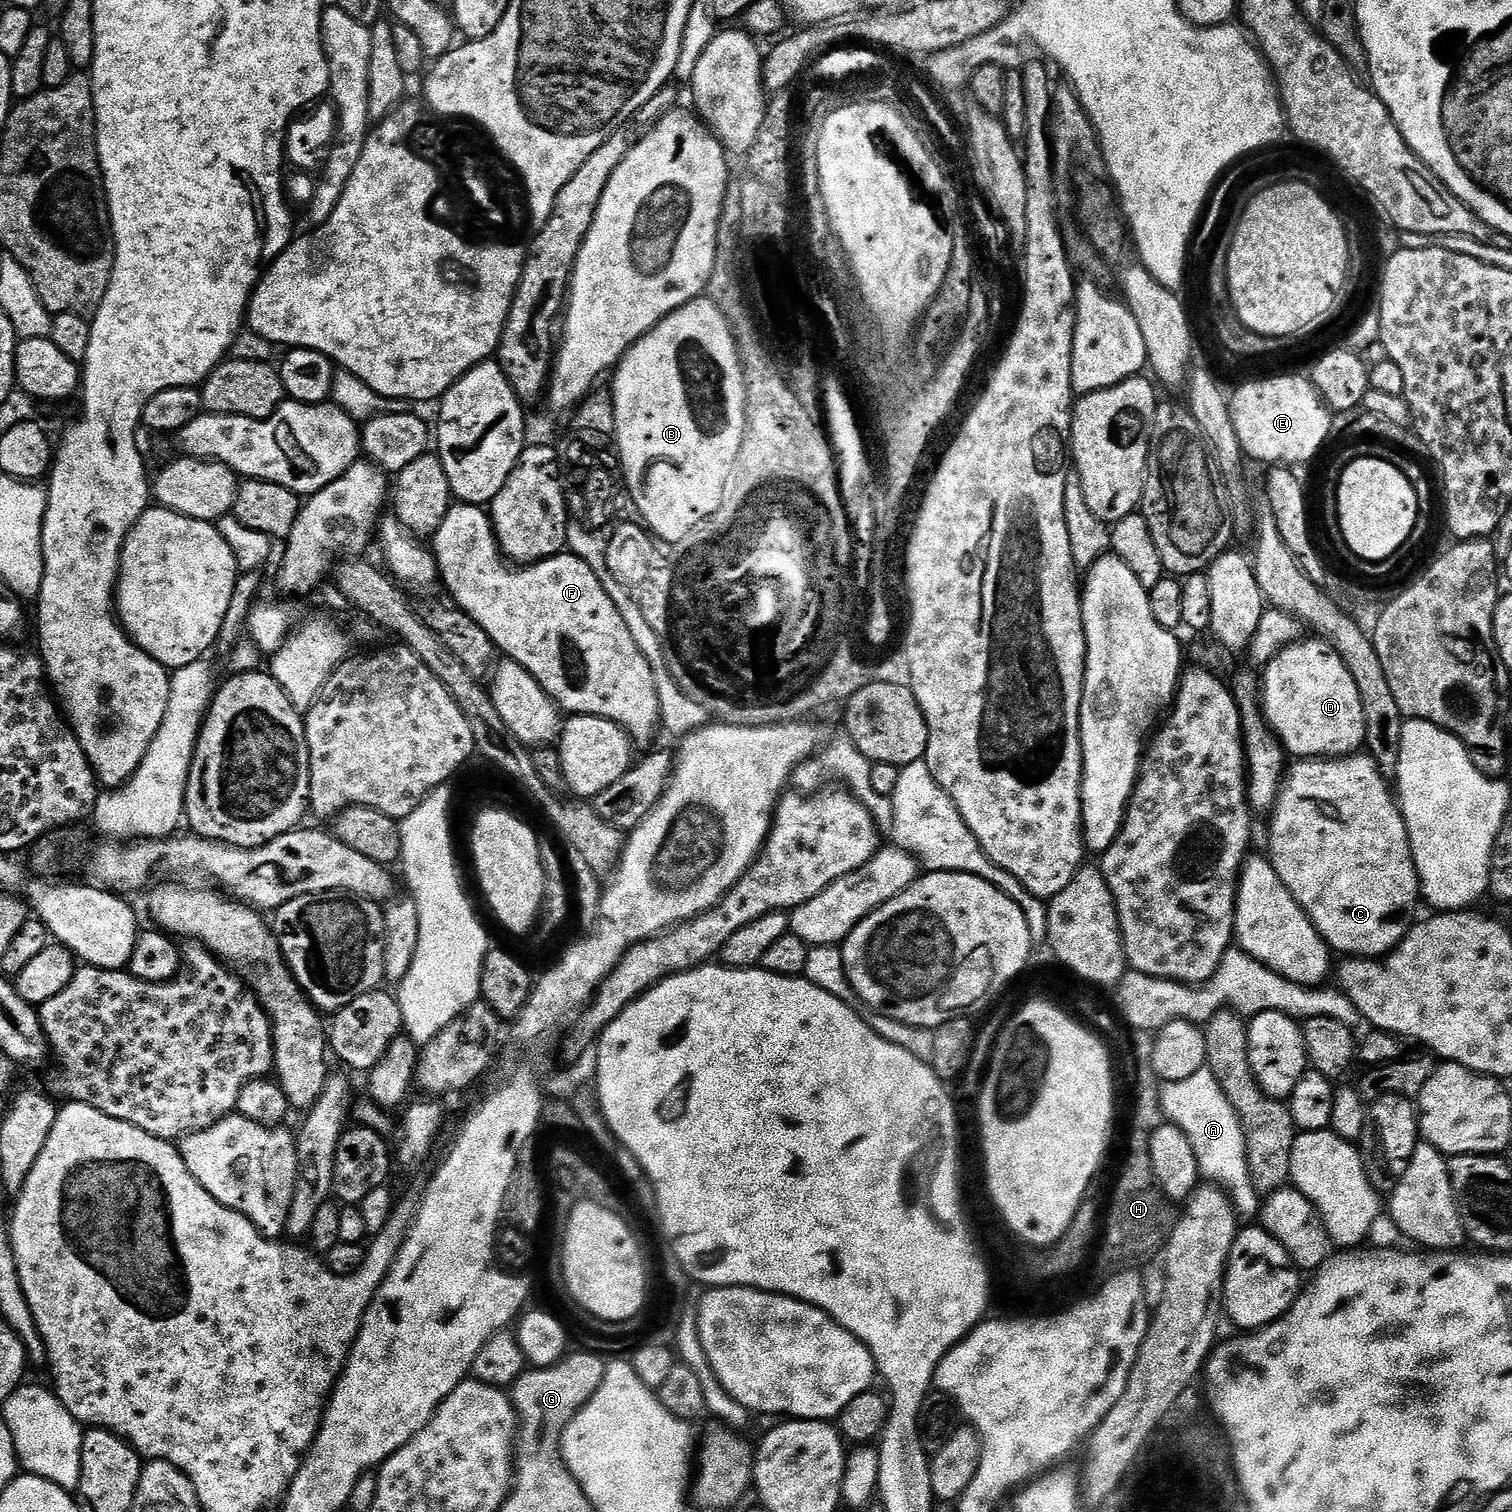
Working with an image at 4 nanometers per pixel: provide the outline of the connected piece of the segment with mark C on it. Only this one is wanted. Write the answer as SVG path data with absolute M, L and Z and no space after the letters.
M1353 754L1351 756L1338 756L1335 758L1300 758L1296 764L1287 769L1283 785L1280 790L1280 797L1276 799L1276 806L1270 813L1271 835L1267 837L1266 843L1272 853L1270 859L1278 878L1290 890L1290 894L1299 902L1304 913L1312 920L1313 926L1320 932L1324 943L1329 949L1336 948L1340 954L1347 954L1352 958L1379 958L1392 951L1400 939L1408 933L1408 929L1414 923L1412 911L1416 903L1421 903L1422 889L1420 887L1420 876L1416 872L1416 863L1412 857L1410 838L1406 830L1404 815L1400 812L1400 806L1389 781L1380 773L1378 767L1367 754Z

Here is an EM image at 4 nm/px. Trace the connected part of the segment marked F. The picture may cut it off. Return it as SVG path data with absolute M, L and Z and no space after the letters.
M463 502L453 503L451 510L448 511L446 518L442 522L442 526L435 534L434 543L436 543L436 546L434 545L434 553L439 568L439 579L442 581L442 584L444 582L445 586L448 587L449 594L456 599L453 601L462 611L470 612L471 616L483 625L486 634L490 634L492 643L496 645L497 649L507 659L518 662L525 668L544 687L548 697L556 701L557 705L565 713L578 716L601 716L604 720L613 720L615 724L620 725L628 733L629 737L637 745L651 742L652 735L655 734L656 728L658 732L658 725L660 724L660 699L658 698L656 683L654 682L654 674L650 670L650 662L644 657L643 647L630 634L627 622L622 618L622 614L618 614L618 606L614 606L610 594L606 594L602 582L598 582L594 570L590 570L587 562L573 554L559 554L527 566L509 566L505 557L501 555L491 515L483 507Z

